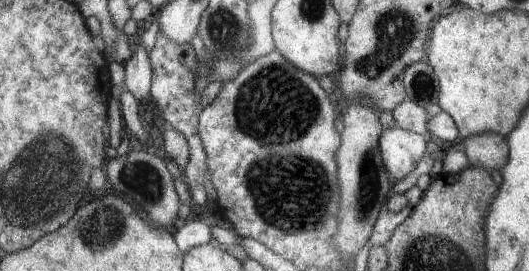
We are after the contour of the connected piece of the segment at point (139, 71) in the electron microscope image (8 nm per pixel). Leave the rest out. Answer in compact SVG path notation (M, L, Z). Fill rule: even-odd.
M144 45L137 46L133 56L127 61L126 68L128 68L128 75L124 85L114 89L112 96L118 100L122 92L128 90L135 95L138 103L150 100L151 65Z

